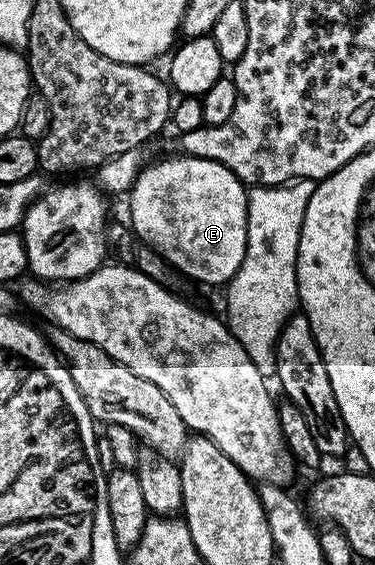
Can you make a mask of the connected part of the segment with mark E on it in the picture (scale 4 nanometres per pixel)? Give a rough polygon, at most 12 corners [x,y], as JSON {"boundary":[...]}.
{"boundary":[[179,153],[143,165],[128,225],[194,282],[246,251],[247,187]]}

